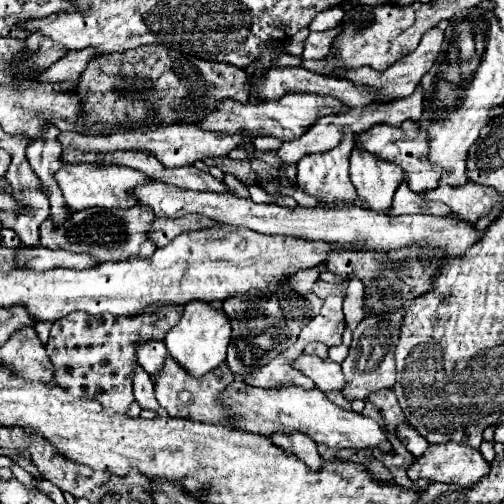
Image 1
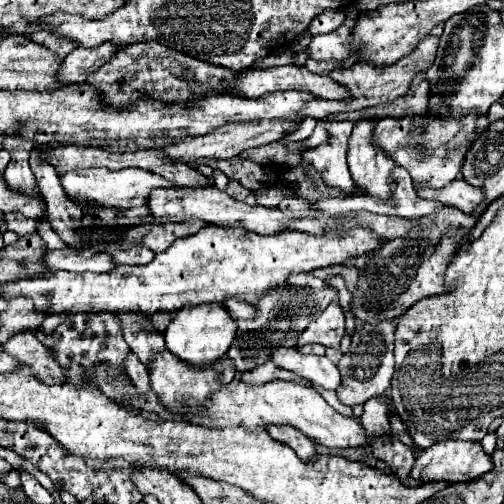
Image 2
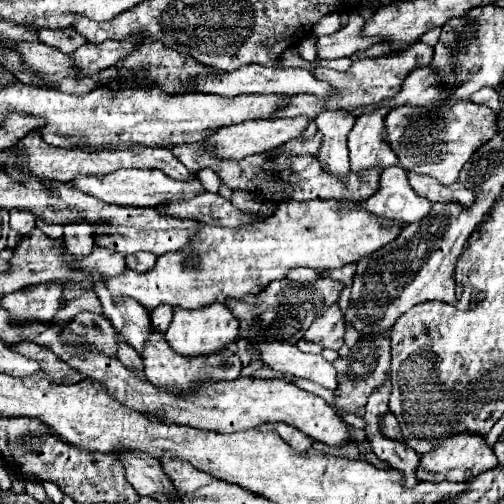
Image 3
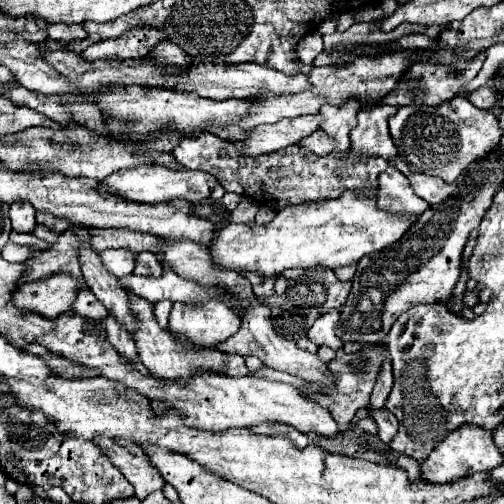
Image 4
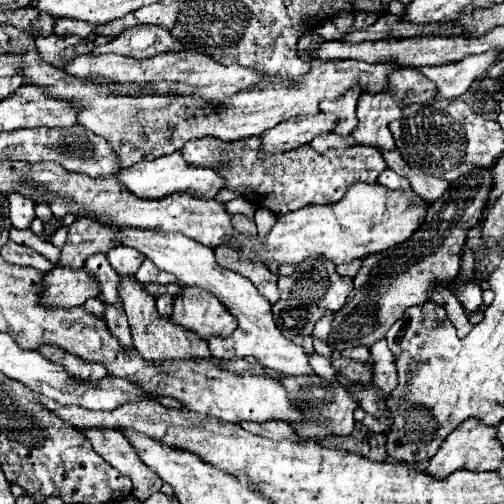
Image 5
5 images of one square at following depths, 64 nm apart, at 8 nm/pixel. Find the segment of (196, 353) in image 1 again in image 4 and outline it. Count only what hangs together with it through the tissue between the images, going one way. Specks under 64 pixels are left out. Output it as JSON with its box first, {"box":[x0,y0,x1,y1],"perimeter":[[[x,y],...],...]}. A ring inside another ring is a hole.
{"box":[170,300,242,348],"perimeter":[[[212,300],[204,308],[180,308],[180,304],[174,304],[170,312],[172,334],[196,348],[214,348],[236,334],[240,324],[242,318],[224,306],[222,300]]]}

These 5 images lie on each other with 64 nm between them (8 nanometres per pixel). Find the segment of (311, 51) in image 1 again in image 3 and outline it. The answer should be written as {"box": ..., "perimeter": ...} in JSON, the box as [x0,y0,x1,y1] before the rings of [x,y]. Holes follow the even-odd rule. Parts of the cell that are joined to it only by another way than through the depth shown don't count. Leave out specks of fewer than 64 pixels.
{"box":[316,12,376,60],"perimeter":[[[350,12],[350,22],[344,28],[340,28],[330,36],[320,36],[316,42],[318,60],[352,56],[354,52],[366,50],[372,44],[376,44],[376,40],[368,40],[360,36],[360,24],[364,24],[364,18],[360,16],[360,12]]]}

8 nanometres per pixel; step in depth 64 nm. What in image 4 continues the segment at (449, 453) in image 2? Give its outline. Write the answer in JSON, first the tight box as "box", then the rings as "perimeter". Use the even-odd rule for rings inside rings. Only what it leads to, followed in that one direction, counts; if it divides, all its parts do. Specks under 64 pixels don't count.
{"box":[420,428,500,482],"perimeter":[[[458,428],[450,436],[446,436],[422,462],[420,476],[426,482],[454,482],[464,476],[472,476],[478,472],[490,472],[492,468],[500,466],[500,452],[492,442],[492,432],[482,432],[480,428]]]}

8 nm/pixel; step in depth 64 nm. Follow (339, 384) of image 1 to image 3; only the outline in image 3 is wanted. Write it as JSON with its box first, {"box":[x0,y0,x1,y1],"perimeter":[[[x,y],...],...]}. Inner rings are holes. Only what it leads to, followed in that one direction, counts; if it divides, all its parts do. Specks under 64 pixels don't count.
{"box":[258,342,338,390],"perimeter":[[[260,342],[258,350],[262,354],[264,364],[276,372],[286,372],[296,378],[314,380],[330,390],[338,388],[336,370],[328,360],[324,360],[324,356],[300,352],[296,346],[284,342]]]}

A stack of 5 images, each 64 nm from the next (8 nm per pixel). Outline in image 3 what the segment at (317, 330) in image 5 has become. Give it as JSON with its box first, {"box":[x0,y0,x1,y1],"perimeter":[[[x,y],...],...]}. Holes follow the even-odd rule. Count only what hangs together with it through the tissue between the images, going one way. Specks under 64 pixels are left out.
{"box":[304,304,344,350],"perimeter":[[[332,304],[322,318],[316,318],[312,326],[306,330],[304,340],[322,344],[322,348],[340,350],[344,344],[344,314],[340,312],[338,304]]]}

